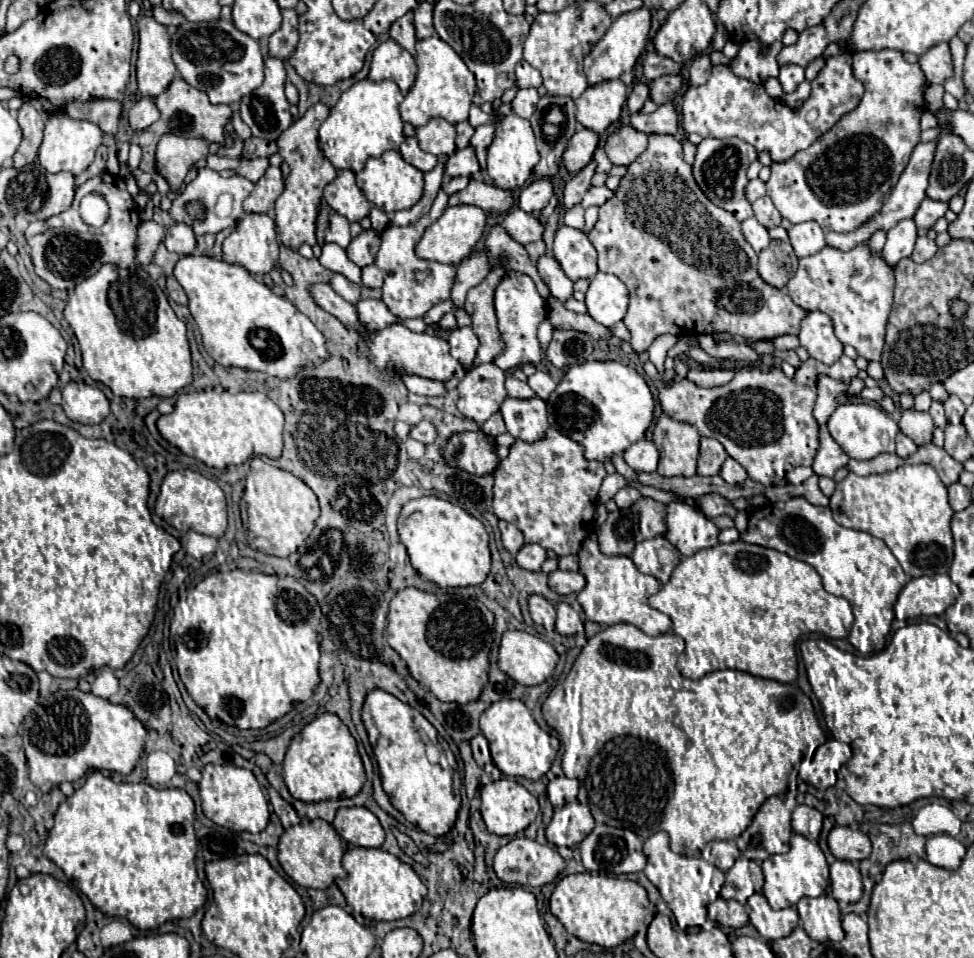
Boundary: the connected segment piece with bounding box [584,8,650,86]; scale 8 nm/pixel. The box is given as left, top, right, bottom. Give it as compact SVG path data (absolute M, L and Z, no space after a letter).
M648 8L632 10L632 12L618 16L612 22L612 26L606 30L604 38L584 58L584 70L586 70L586 76L588 76L588 84L594 86L602 80L618 78L622 72L630 72L634 68L638 56L642 54L646 42L648 42L648 32L650 32L650 10Z

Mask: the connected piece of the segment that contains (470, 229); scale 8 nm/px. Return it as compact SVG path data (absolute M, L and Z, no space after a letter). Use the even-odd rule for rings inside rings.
M476 206L446 208L444 214L440 216L440 220L436 220L432 226L428 226L428 230L422 234L420 242L416 244L416 254L418 254L418 258L424 258L424 260L436 260L442 264L458 266L462 262L462 258L468 256L472 252L472 248L476 246L476 242L480 240L484 226L486 226L486 212Z

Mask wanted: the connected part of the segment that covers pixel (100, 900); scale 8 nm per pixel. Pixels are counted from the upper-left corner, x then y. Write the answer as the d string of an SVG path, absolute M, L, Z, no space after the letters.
M92 772L84 786L66 798L56 814L54 828L49 831L44 854L64 870L64 874L84 892L90 902L108 916L128 918L140 930L154 930L166 920L192 916L206 902L206 888L198 886L196 874L196 834L194 834L194 802L180 788L152 788L146 782L128 784Z

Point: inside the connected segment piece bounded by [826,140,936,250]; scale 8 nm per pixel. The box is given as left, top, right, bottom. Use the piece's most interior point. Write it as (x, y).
(911, 189)

